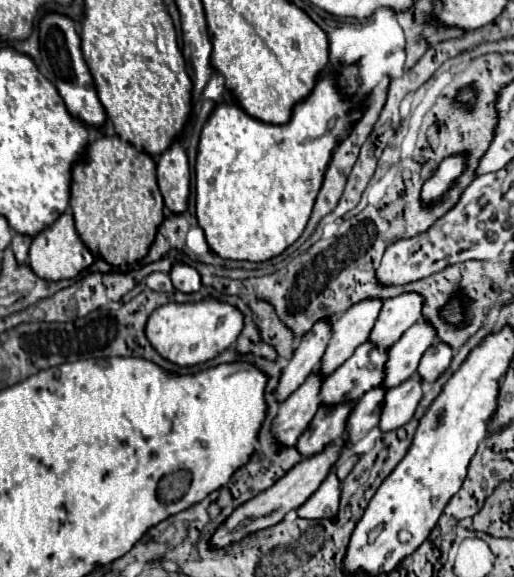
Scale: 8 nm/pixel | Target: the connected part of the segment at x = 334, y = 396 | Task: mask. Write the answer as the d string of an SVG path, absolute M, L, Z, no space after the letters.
M361 344L351 358L347 358L329 378L321 384L321 404L351 404L361 398L367 390L381 384L385 370L385 352L375 344Z

